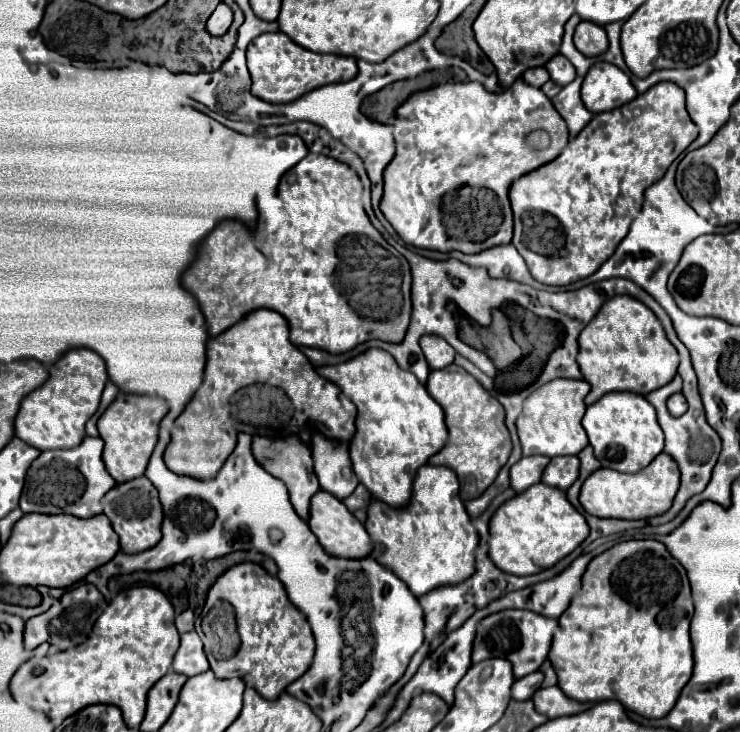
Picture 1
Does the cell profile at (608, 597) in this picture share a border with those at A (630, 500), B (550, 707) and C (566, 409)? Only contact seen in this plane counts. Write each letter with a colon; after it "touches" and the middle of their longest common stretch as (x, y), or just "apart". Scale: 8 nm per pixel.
A: apart
B: touches (570, 698)
C: apart

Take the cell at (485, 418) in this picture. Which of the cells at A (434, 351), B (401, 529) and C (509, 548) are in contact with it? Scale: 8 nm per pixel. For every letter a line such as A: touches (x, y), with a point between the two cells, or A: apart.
A: touches (442, 368)
B: touches (454, 473)
C: apart

